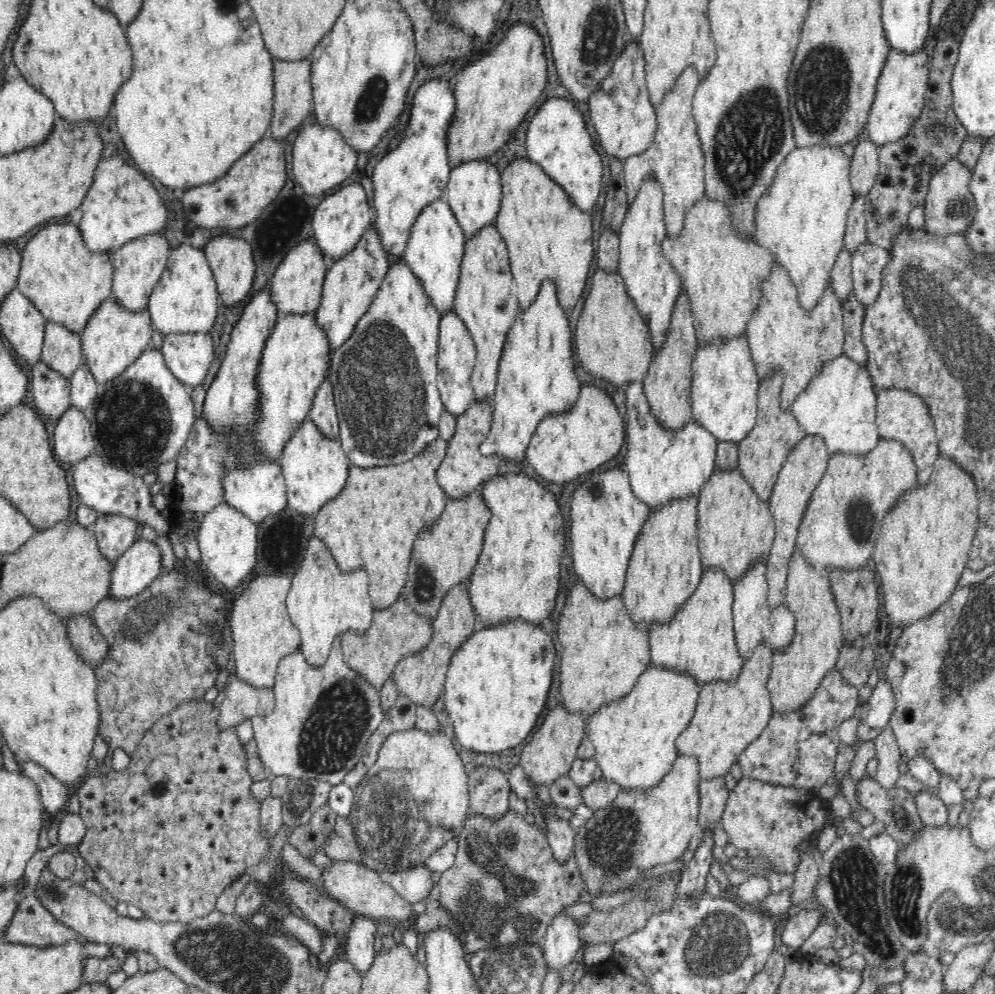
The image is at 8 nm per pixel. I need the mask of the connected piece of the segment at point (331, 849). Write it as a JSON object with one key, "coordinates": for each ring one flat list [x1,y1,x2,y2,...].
{"coordinates":[[338,817,332,833,329,833,324,851,331,860,354,860,362,864,362,857,358,852,355,833,352,830,352,824,346,822,350,820,346,817]]}

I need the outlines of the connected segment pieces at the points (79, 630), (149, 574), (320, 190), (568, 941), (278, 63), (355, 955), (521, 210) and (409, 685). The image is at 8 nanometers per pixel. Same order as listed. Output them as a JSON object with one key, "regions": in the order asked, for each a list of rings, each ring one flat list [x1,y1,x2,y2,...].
{"regions":[[[74,614,66,620,67,635,77,655,93,668,108,654,108,643,89,614]],[[137,536,114,561,108,597,124,600,140,594,162,574,160,559,158,545]],[[314,123,299,130,292,149,292,172,308,196,326,196,351,180,356,158,357,152,334,126]],[[564,909,560,910,554,920,547,926,544,950,545,967,548,971,554,968,564,968,576,960,580,950,581,941,578,937,578,921,568,917]],[[310,58,304,60,276,60,273,59,274,65,274,108,270,129,273,138,282,140,292,134,297,129,304,118,308,118,308,112,313,104,313,90,311,84,311,61]],[[356,915,352,928,346,933,346,940,342,941,341,950,345,952,345,959,354,965,361,974,368,972,376,950,374,950,374,937,378,922,366,917]],[[525,157,513,160,500,174,502,196,496,225,507,246,521,312,538,296,544,280,551,280,565,312,580,302,594,258,591,213,580,210,541,166]],[[468,583,456,584,442,598,442,605,433,621,432,640,420,652,410,654,398,660,393,672,399,696,409,698,417,706,431,707,444,692,444,684,448,664,454,652,470,638,470,634,478,627,478,618,469,597]]]}

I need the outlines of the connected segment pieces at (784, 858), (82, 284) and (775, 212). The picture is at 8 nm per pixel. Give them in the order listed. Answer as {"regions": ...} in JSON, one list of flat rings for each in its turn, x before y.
{"regions":[[[742,777,729,792,721,823,730,843,747,851,747,857,765,858,774,871,794,875,800,864,802,846,817,839,830,814,830,805,816,792]],[[72,222,43,225,28,240,22,250,20,272,17,289,42,313,48,322,66,326,72,333,81,334,90,316,98,310,100,304,113,297,113,266,106,252,90,252,84,244,79,228]],[[827,144,806,148,795,146,776,172,770,188,754,206,754,238,788,271,791,281,797,286,799,303,806,310,814,308,822,298,831,280,834,262,845,246,846,218,854,194,849,173,851,161,840,147]]]}

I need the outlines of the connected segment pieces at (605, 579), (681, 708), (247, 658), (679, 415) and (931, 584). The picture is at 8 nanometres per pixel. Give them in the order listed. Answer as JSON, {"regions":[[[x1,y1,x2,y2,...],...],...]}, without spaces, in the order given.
{"regions":[[[620,467,588,474,574,491,570,506,573,566,579,580,594,597,604,601,622,596,634,542,640,536,649,512,647,504,634,496,628,472]],[[650,662,648,668,638,676,630,694,626,694,614,702,602,704,598,708,598,712,594,712,590,716,586,735,595,747,593,758,601,768,603,778,615,782,621,790,634,790,634,788,648,790,648,788,658,786,662,776,666,776,666,773,670,772,674,760,679,755,676,739,688,728,690,720,694,716,698,692,700,692,700,688,693,676,689,674,684,676,681,672,674,672]],[[286,573,253,578,235,601,228,621,232,675,256,688,272,689,278,662,301,646,301,634,288,615,286,598,292,576]],[[682,285,672,312,666,341,658,351,654,352,649,370,642,381,649,409,659,424,669,430,678,430,686,426,691,418,690,394,693,374,691,365,697,348,693,312,689,305,687,292]],[[940,455,935,461,934,471,926,486,916,484,892,504,882,522,872,554,876,572,881,578,879,584,884,593,882,598,890,626,898,628,898,625,918,622,949,601,962,571,967,566,978,522,979,498,973,476,944,455]]]}

